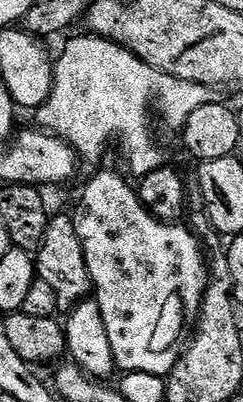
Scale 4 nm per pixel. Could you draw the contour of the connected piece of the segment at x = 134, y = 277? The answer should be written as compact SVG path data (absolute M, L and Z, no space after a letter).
M101 170L83 188L78 214L73 215L73 220L76 232L80 232L80 244L84 244L84 256L94 281L94 294L104 328L108 331L108 341L112 344L114 364L122 372L152 372L169 376L179 360L182 333L186 330L186 302L182 294L194 300L206 295L208 258L193 229L156 220L150 209L138 199L138 191L133 185L129 186L114 170Z

